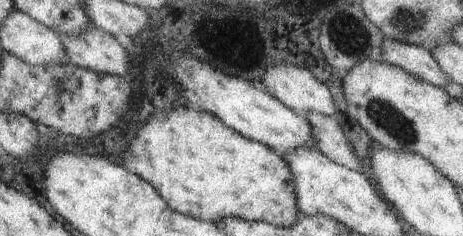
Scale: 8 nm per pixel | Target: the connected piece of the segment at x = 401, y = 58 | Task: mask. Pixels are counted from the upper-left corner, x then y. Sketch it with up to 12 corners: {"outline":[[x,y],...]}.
{"outline":[[382,37],[385,62],[443,87],[447,76],[421,46]]}

